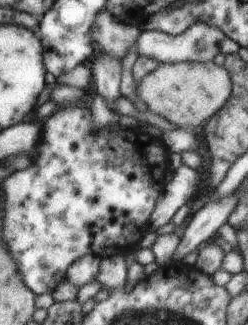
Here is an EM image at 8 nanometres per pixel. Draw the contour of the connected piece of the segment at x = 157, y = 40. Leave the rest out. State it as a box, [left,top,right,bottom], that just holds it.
[136,20,224,64]

